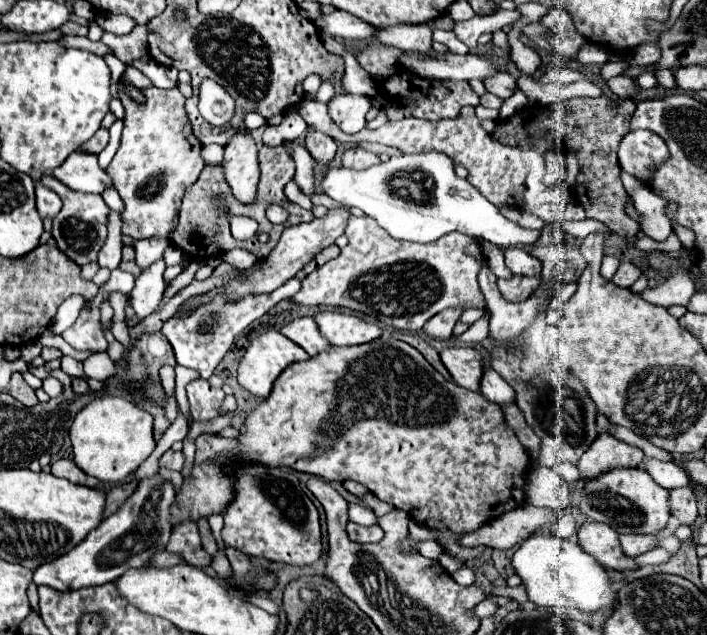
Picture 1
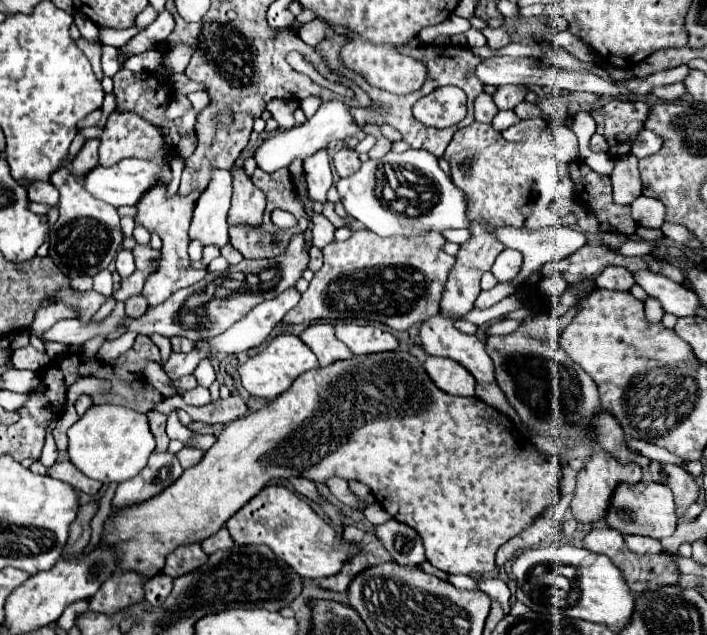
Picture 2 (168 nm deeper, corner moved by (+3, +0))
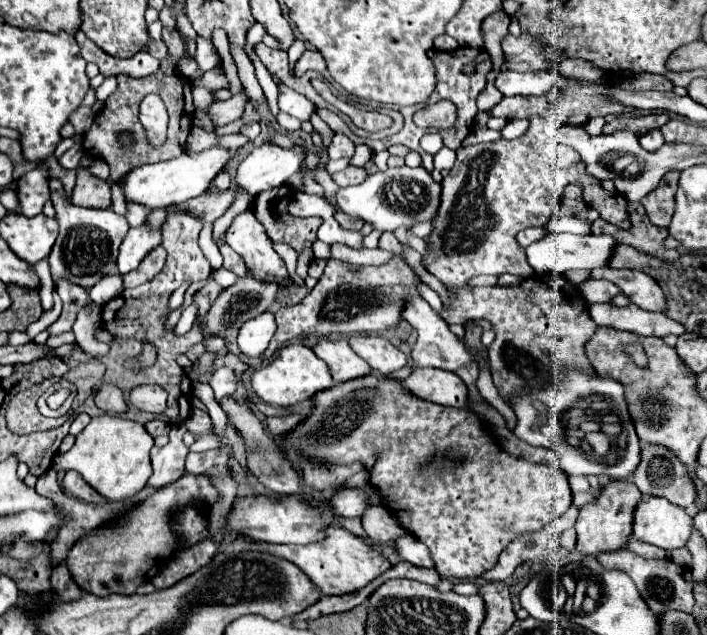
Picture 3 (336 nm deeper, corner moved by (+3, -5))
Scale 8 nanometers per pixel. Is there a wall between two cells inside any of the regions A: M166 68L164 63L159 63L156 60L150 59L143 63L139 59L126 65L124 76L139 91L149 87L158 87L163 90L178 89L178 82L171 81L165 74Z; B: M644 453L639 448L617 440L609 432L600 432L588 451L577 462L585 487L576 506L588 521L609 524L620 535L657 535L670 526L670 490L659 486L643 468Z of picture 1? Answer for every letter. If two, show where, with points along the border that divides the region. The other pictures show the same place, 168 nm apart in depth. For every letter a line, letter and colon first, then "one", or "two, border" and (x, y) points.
A: two, border (129, 65), (137, 68), (154, 86)
B: two, border (642, 466), (614, 467), (589, 479), (585, 483)

